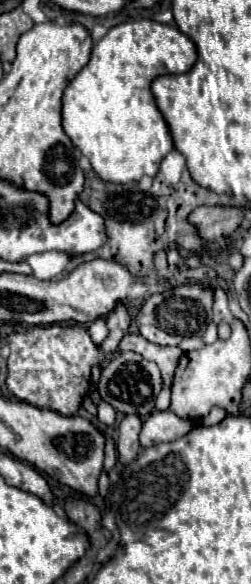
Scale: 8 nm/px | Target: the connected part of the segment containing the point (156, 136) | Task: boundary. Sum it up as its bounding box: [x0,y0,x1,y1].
[63,19,197,183]

